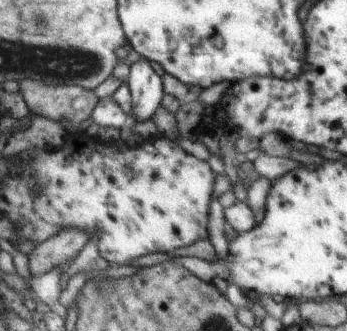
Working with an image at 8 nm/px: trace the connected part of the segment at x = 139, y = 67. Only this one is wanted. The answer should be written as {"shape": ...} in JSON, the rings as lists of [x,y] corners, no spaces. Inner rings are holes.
{"shape":[[[146,59],[129,65],[125,84],[129,87],[132,105],[128,123],[142,123],[150,119],[160,106],[163,92],[160,77],[150,68]]]}

